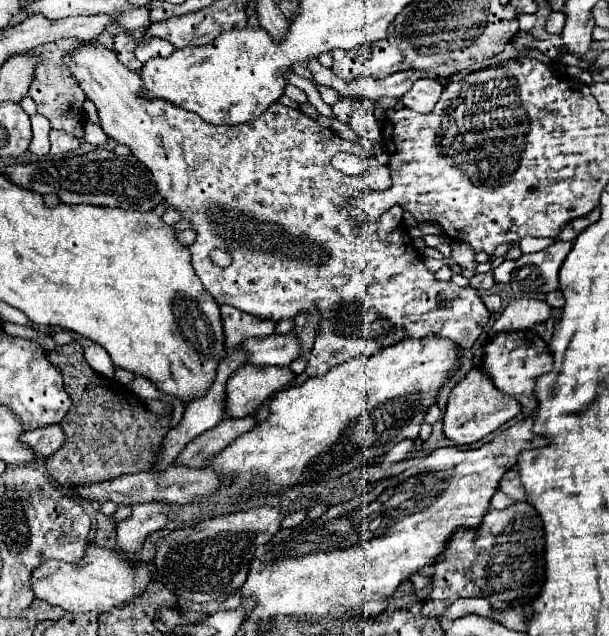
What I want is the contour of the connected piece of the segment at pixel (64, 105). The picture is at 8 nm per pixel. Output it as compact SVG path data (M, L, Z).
M60 40L60 42L52 42L52 44L44 44L38 46L36 50L24 52L24 56L38 56L38 64L34 70L34 80L30 84L28 96L36 102L36 110L38 114L46 116L52 122L52 128L56 130L66 130L70 134L74 134L76 138L84 136L84 112L82 112L82 104L86 100L84 90L80 90L80 84L72 78L70 70L64 64L64 56L66 54L74 54L80 48L78 40Z

